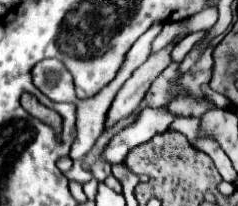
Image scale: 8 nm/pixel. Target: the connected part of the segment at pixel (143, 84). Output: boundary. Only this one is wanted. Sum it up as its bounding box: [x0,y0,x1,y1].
[105,38,179,128]

